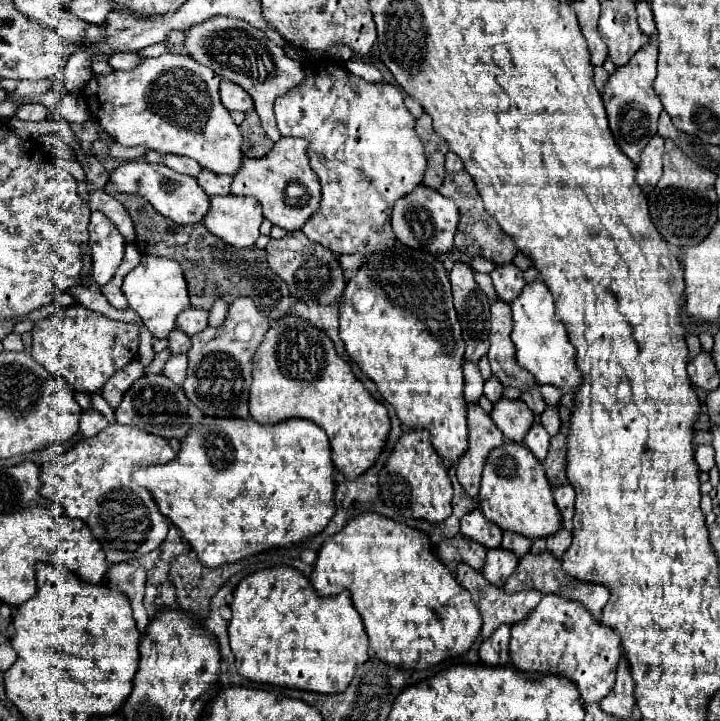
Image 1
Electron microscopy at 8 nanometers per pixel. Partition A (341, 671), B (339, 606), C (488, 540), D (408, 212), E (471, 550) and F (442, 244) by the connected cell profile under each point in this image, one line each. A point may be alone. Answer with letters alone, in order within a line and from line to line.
A B
C
D F
E

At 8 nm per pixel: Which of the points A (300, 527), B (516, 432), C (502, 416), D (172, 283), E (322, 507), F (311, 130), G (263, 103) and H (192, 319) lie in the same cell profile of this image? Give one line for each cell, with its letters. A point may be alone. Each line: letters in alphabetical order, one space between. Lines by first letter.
A E
B C
D
F
G
H

